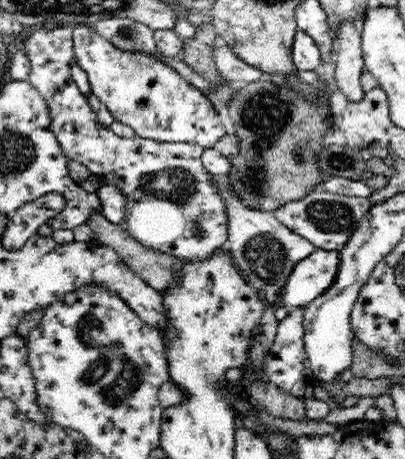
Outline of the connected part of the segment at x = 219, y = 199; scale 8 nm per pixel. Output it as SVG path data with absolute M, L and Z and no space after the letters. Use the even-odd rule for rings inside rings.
M47 26L30 35L22 42L31 63L28 82L38 90L47 102L51 116L52 133L56 136L62 152L69 158L81 162L91 173L100 176L104 183L120 189L126 205L127 231L141 245L162 251L180 260L204 261L212 253L219 252L228 238L227 205L218 189L218 179L208 172L201 156L205 148L186 142L157 142L148 138L121 138L108 127L100 127L96 113L87 98L72 80L70 66L74 64L73 26Z

